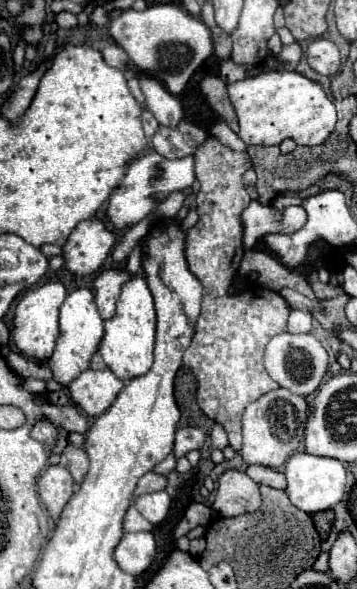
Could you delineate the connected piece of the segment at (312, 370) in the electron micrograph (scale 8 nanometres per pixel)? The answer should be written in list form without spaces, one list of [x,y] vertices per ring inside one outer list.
[[[282,332],[268,342],[266,354],[264,354],[264,366],[270,374],[270,378],[276,380],[282,388],[290,390],[292,394],[308,396],[320,386],[322,376],[328,370],[328,354],[326,354],[324,346],[312,334]]]

